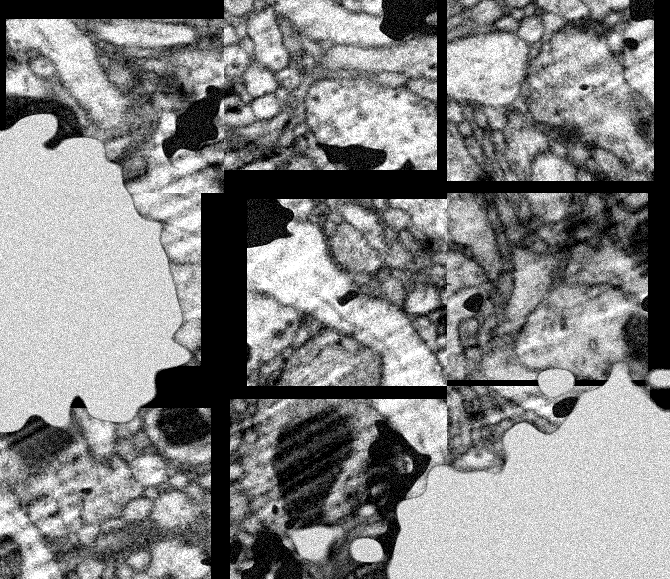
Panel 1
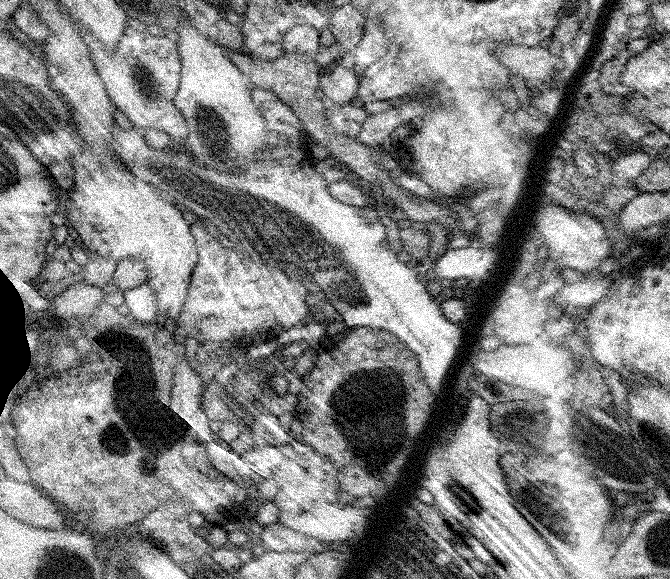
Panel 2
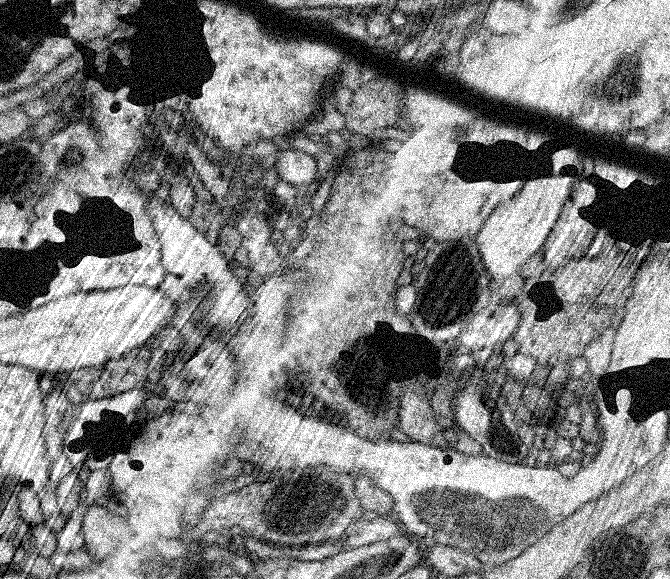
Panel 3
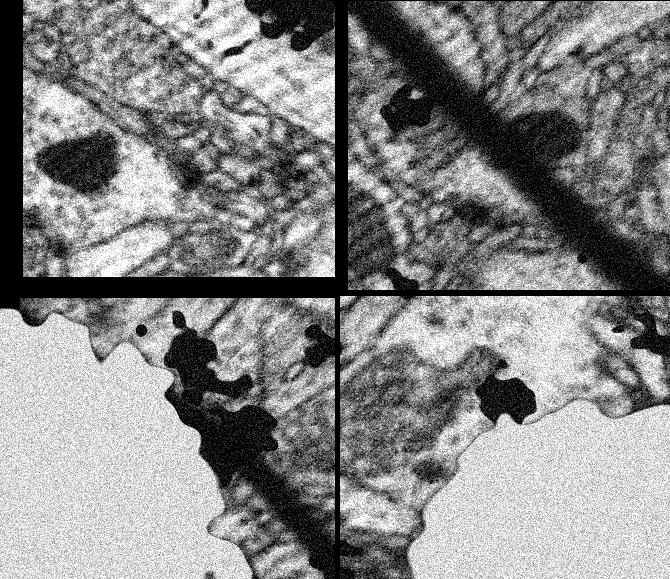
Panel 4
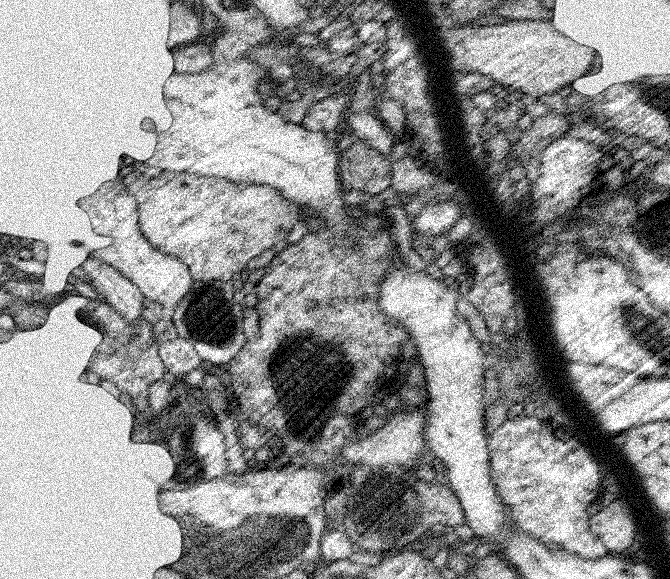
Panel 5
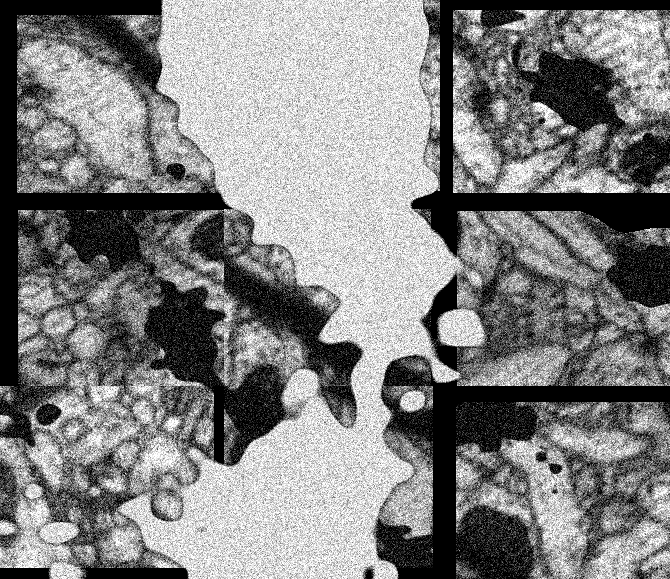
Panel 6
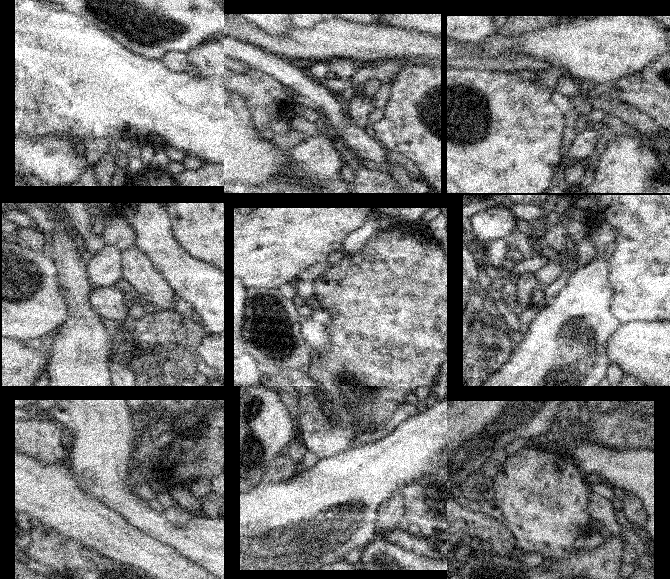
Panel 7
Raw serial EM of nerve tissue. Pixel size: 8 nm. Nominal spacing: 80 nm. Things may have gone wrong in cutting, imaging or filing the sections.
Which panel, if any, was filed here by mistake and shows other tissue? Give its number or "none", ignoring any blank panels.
4

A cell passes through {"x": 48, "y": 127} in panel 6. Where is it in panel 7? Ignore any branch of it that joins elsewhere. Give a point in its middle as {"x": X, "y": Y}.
{"x": 106, "y": 267}

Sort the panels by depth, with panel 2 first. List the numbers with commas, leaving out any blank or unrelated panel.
2, 6, 1, 5, 3, 7

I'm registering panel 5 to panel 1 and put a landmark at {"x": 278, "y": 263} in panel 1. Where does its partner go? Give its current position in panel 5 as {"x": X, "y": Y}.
{"x": 289, "y": 169}

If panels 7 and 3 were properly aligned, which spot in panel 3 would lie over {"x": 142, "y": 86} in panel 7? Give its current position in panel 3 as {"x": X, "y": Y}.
{"x": 533, "y": 97}

